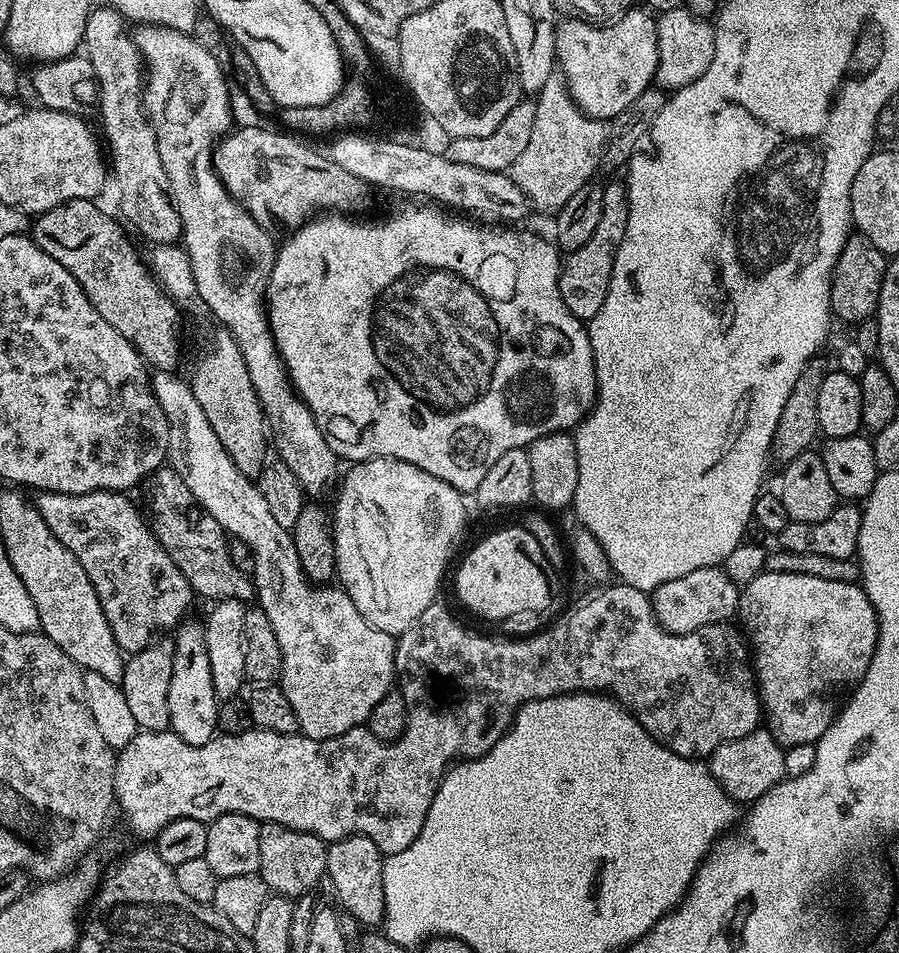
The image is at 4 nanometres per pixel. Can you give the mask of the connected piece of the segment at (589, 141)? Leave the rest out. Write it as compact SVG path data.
M553 74L546 78L546 86L542 86L540 92L535 93L536 109L534 110L534 127L530 134L530 142L518 162L514 162L510 169L510 175L514 182L526 194L531 207L540 212L555 214L559 212L566 202L570 202L571 196L576 191L582 190L593 179L596 167L601 167L604 159L604 143L608 141L608 130L603 120L596 120L588 116L576 105L571 93L568 92L568 83L564 81L563 75Z

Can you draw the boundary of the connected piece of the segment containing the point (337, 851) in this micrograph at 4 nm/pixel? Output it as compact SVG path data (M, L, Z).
M347 836L328 844L326 876L329 881L332 879L332 888L336 891L335 903L355 920L357 925L380 926L384 923L386 896L382 890L382 870L385 859L378 846L374 846L374 842L370 842L370 838L365 836Z

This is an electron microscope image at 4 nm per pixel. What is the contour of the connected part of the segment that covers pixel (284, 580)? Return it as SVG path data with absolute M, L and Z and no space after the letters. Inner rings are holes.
M157 369L150 378L152 392L168 422L169 465L189 487L197 505L207 510L210 518L222 525L233 541L246 544L252 553L250 575L254 581L254 596L266 618L270 618L278 646L284 655L278 684L283 688L286 698L290 698L290 706L294 706L299 731L315 740L329 740L346 734L346 730L351 728L367 725L370 710L374 710L374 706L378 706L378 702L382 702L382 698L393 691L394 677L397 675L396 640L390 634L370 626L370 622L358 614L358 606L354 606L343 588L317 586L309 581L302 570L302 562L298 562L298 550L294 550L291 531L280 526L271 514L261 487L234 466L218 434L207 421L191 385L176 374L169 369Z

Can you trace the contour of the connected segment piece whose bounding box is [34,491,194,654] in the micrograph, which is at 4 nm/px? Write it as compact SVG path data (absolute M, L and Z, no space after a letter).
M37 491L34 496L34 503L38 514L42 514L42 518L46 518L46 526L50 526L50 530L54 534L54 538L58 538L58 542L62 542L62 546L66 546L66 550L70 550L74 554L74 558L78 558L78 562L82 562L82 570L86 570L86 574L90 578L90 582L94 586L94 590L100 599L102 610L106 614L106 622L110 622L110 630L114 634L114 642L118 642L121 652L131 654L140 652L147 644L157 639L159 628L175 629L177 625L185 619L184 616L188 612L188 607L194 601L194 593L192 587L186 582L186 578L182 574L182 570L178 570L178 566L174 566L174 558L170 558L170 554L156 541L156 535L152 533L149 523L140 517L135 506L128 501L129 497L122 492L87 492L86 494L62 494L61 492L41 492Z

